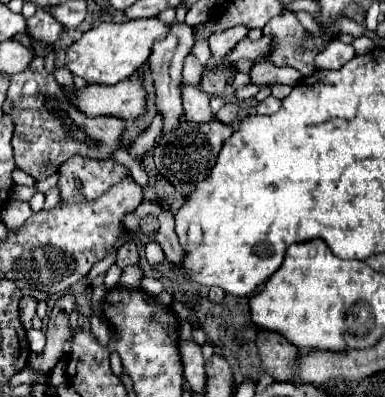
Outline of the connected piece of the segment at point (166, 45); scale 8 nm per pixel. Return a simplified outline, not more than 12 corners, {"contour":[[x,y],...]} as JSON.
{"contour":[[173,22],[149,56],[163,134],[179,124],[191,26]]}

